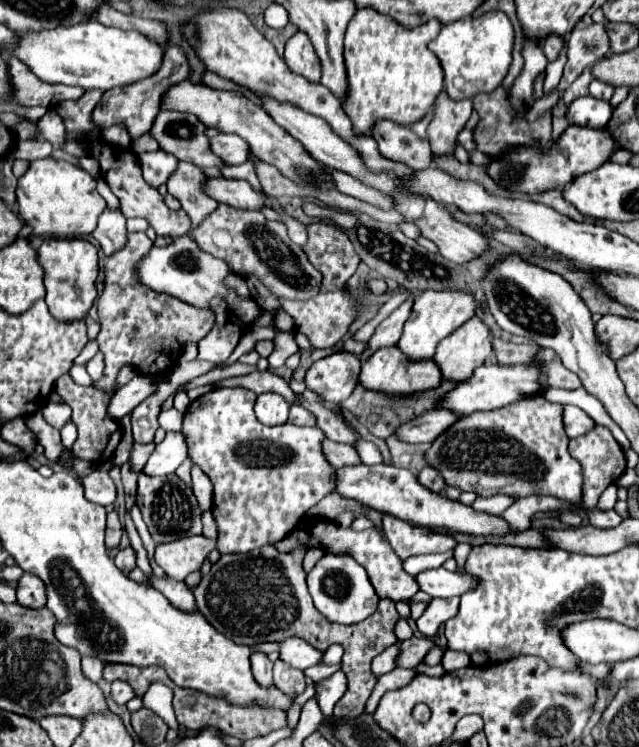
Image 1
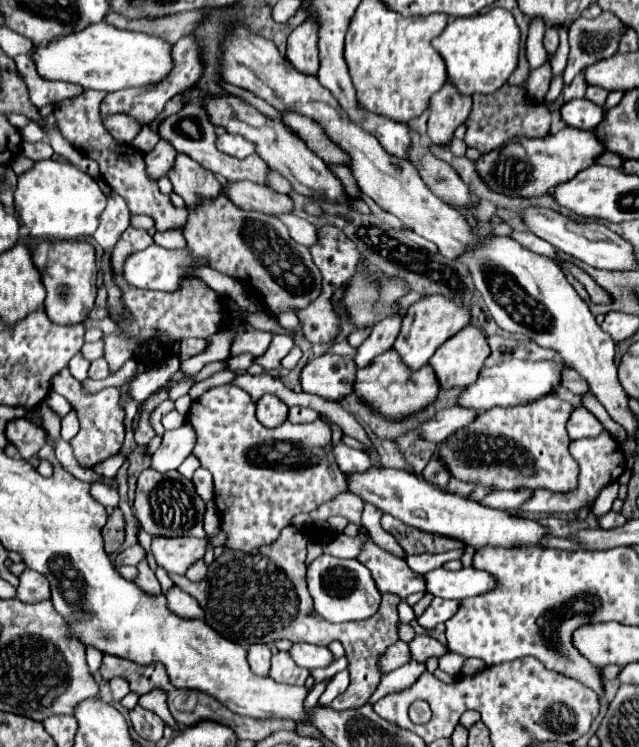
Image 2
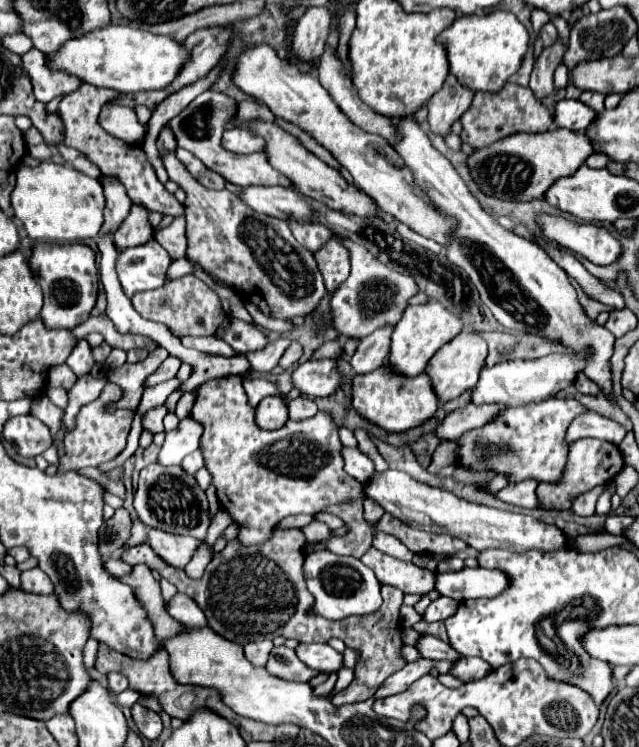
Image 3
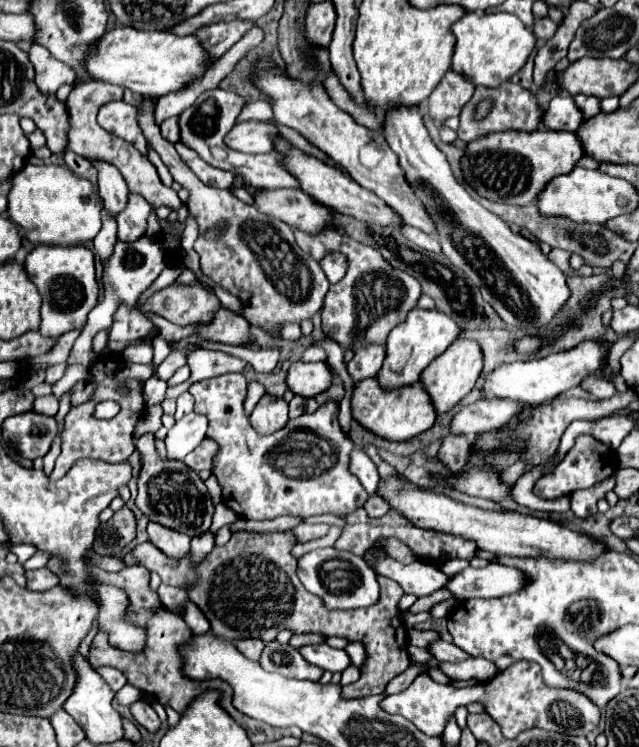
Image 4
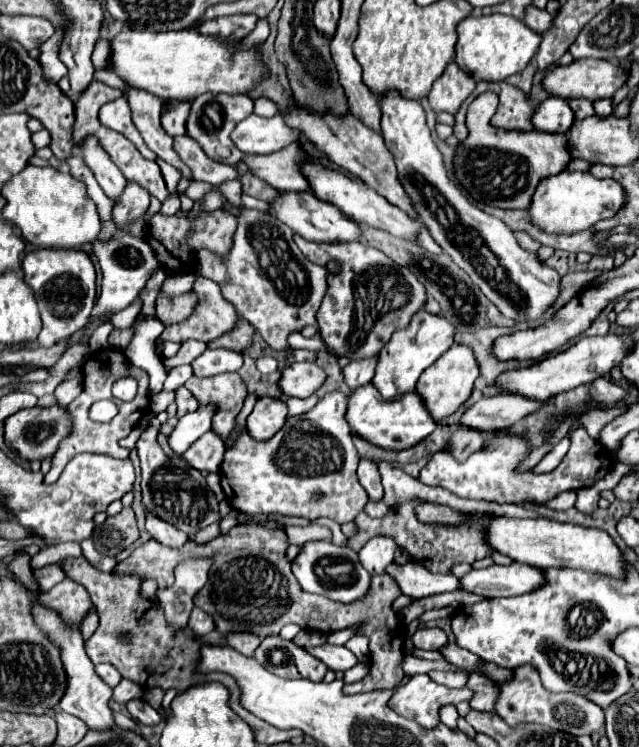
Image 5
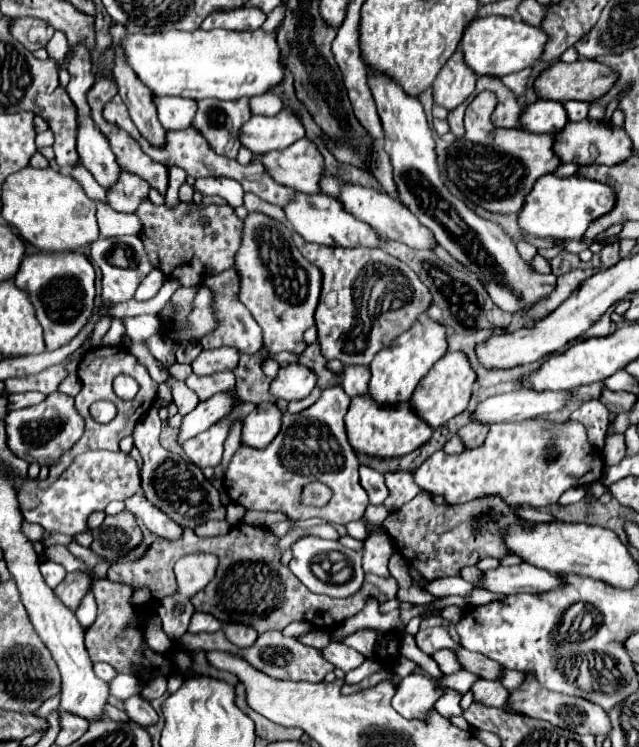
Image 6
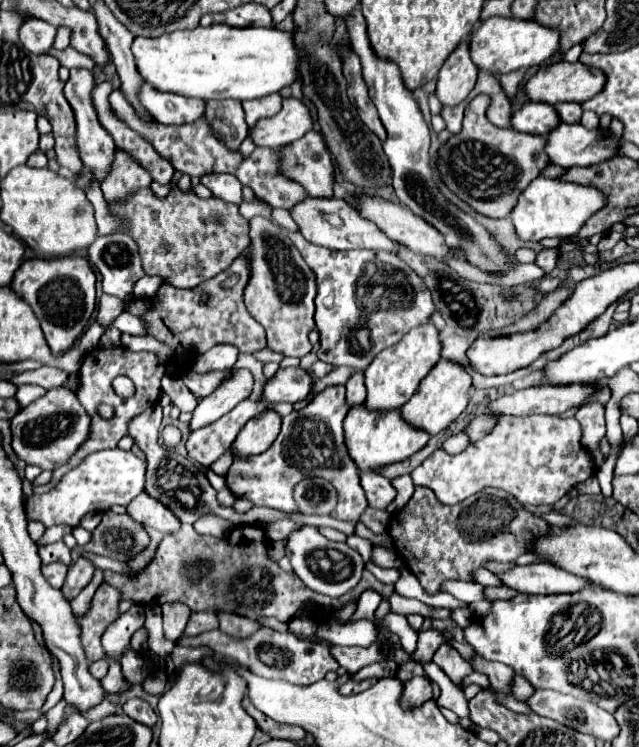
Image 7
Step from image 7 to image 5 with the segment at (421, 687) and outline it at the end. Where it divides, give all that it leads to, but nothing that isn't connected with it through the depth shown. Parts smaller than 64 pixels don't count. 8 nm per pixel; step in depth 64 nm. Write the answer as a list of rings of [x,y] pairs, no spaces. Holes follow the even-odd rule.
[[[416,674],[412,680],[398,688],[392,698],[388,700],[388,706],[408,718],[418,722],[422,728],[432,730],[440,724],[440,708],[448,704],[458,704],[462,700],[470,700],[472,690],[468,688],[446,688],[430,680],[428,674]]]

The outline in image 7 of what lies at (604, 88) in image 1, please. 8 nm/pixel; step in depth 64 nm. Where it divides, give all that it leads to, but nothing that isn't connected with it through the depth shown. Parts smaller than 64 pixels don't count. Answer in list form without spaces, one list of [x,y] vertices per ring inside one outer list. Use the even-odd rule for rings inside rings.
[[[562,102],[556,106],[556,110],[560,112],[560,118],[562,122],[568,122],[568,124],[574,124],[574,122],[580,122],[582,118],[582,104],[578,102]]]

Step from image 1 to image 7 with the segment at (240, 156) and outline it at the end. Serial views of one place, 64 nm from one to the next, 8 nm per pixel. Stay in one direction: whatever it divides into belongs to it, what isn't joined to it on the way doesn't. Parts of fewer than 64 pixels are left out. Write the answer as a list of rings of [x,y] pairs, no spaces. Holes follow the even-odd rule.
[[[286,98],[284,108],[272,118],[260,118],[252,128],[248,128],[248,136],[256,146],[280,148],[292,144],[310,130],[312,118],[308,108],[296,98]]]

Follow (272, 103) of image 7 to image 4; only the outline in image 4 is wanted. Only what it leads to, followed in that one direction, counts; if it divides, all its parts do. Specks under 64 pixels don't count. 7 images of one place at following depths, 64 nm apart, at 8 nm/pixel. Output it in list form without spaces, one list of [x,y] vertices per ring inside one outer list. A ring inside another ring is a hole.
[[[256,100],[256,102],[246,102],[238,120],[236,122],[244,122],[244,120],[260,120],[260,122],[274,122],[274,114],[272,114],[272,106],[266,100]]]

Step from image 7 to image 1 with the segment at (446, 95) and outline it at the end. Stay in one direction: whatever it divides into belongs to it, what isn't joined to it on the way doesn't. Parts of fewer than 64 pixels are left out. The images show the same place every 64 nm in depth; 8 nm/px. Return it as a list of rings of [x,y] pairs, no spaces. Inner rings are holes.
[[[444,92],[436,100],[436,116],[428,126],[428,142],[432,146],[434,156],[448,156],[454,154],[454,148],[458,144],[458,134],[466,126],[470,114],[472,114],[472,102],[452,102],[444,96]]]

